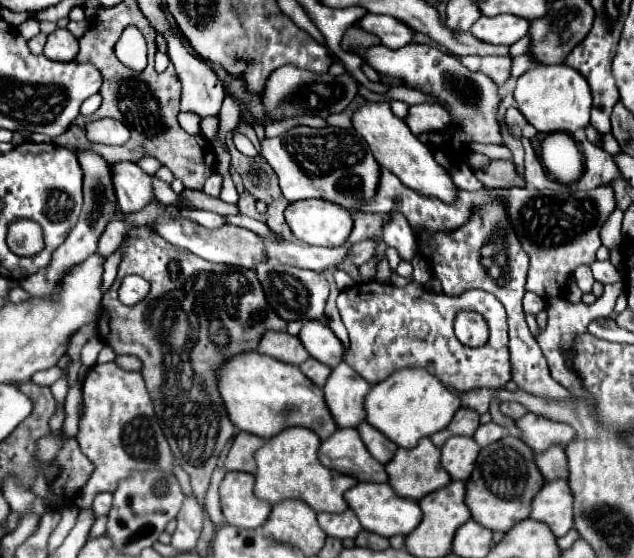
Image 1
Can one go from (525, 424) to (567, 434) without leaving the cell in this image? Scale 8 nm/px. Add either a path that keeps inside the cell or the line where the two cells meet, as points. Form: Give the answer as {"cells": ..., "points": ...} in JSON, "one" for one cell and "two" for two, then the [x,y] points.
{"cells":"one","points":[[546,428]]}

